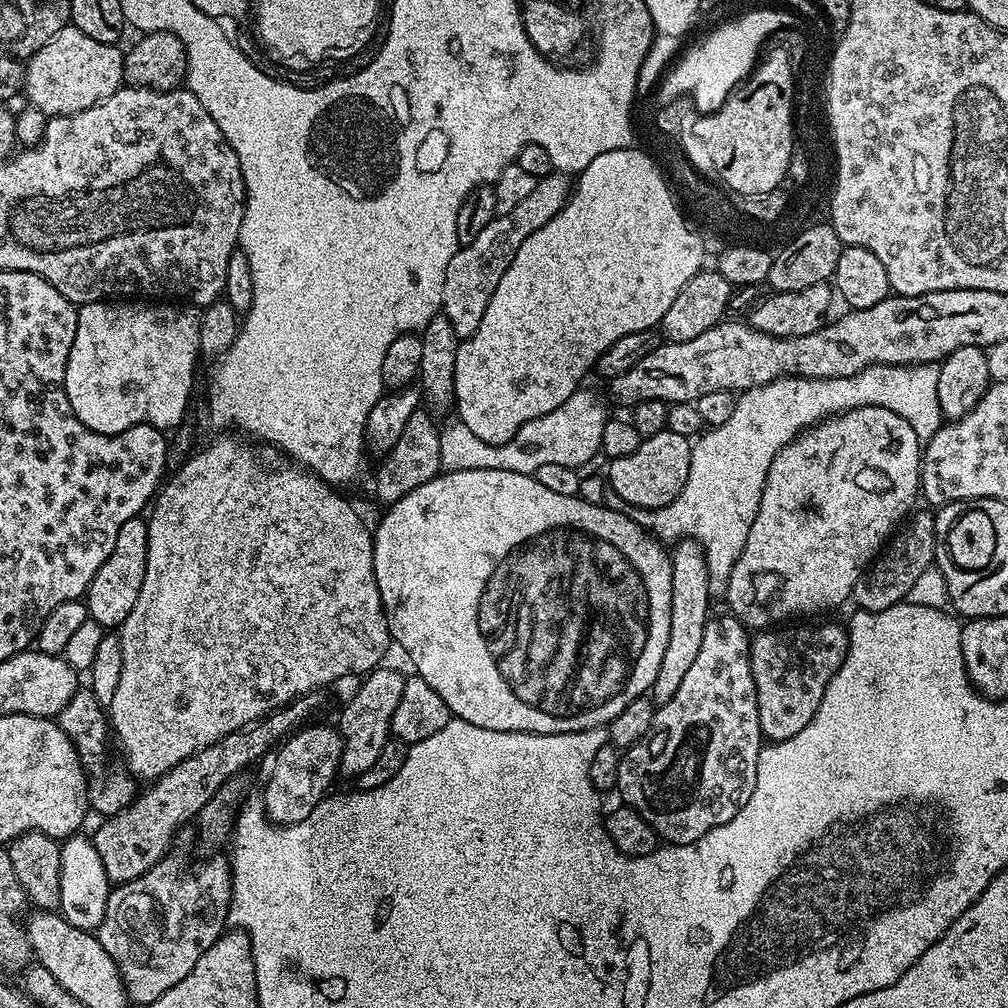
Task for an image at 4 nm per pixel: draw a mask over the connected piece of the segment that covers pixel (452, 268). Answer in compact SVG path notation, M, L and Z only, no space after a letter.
M553 174L551 176L541 176L536 181L534 190L514 210L502 212L492 219L490 226L474 238L474 242L463 245L456 249L454 258L450 258L450 266L446 266L446 286L442 290L442 302L444 307L442 314L454 326L454 334L461 338L467 338L478 330L478 325L482 323L482 314L486 314L486 306L490 306L490 298L494 290L498 290L498 282L502 282L502 274L514 262L514 254L518 254L518 246L534 234L562 206L567 202L570 195L570 180L564 174Z

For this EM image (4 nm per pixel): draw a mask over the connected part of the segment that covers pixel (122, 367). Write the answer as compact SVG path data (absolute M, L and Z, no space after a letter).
M99 300L93 304L79 305L76 314L76 333L74 334L74 346L70 346L70 358L66 362L66 378L64 389L66 398L70 398L70 410L92 432L118 436L122 430L130 430L139 424L149 424L161 430L175 429L183 425L184 411L188 408L188 399L192 396L192 379L196 376L196 360L201 359L199 348L199 324L200 316L191 307L181 306L176 302L105 302Z

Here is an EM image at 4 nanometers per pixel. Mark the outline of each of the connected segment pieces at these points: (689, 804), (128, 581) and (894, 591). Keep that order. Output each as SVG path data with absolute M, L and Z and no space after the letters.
M723 614L724 616L713 615L706 622L702 630L702 646L698 649L698 654L694 658L694 663L690 666L690 671L682 677L682 682L678 685L678 691L674 693L674 698L670 702L659 705L654 714L654 722L650 722L650 730L640 741L627 749L620 757L620 769L618 770L618 782L616 788L625 805L633 808L650 826L656 831L657 837L668 844L693 844L698 838L705 836L710 830L730 822L746 802L750 802L750 794L754 794L754 782L758 774L758 762L760 761L760 749L762 747L762 733L758 722L758 702L756 701L756 691L754 690L754 674L750 666L748 649L750 647L750 632L737 616Z
M143 515L130 518L130 522L122 522L122 530L118 530L118 538L114 541L114 550L110 550L110 558L102 562L98 574L90 582L86 593L88 615L95 624L105 630L119 629L121 624L130 618L130 610L134 610L134 602L138 602L138 590L142 590L142 582L148 565L148 521Z
M913 511L897 527L894 535L884 545L876 559L865 568L854 586L851 599L855 607L866 612L890 610L890 606L907 601L910 590L922 572L933 567L936 555L936 517L930 511Z

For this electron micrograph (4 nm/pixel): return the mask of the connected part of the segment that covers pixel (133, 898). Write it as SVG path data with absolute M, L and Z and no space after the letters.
M223 855L205 859L197 868L183 868L173 858L159 860L142 878L119 885L109 893L106 923L99 929L98 937L114 960L123 977L127 999L134 1005L147 1006L166 990L178 986L214 942L225 935L224 923L230 920L232 907L232 866Z

